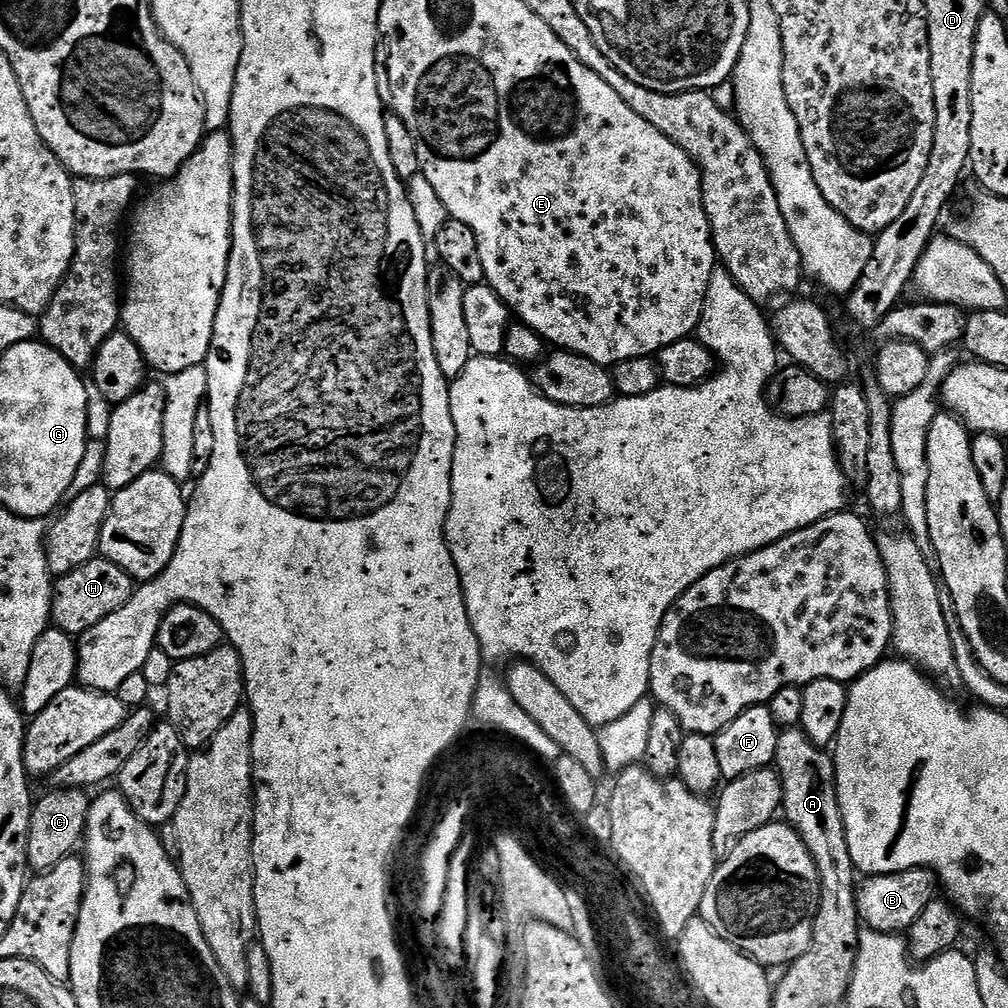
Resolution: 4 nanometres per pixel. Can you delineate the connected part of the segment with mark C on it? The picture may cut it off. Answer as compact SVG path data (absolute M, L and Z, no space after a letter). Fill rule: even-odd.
M56 788L37 799L32 806L30 834L26 842L28 867L33 873L49 872L62 858L73 855L81 847L88 825L90 796L78 788Z

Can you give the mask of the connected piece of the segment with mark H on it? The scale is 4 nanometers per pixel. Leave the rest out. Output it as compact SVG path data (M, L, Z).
M103 558L86 562L78 566L78 570L55 581L52 589L51 623L63 632L69 632L73 638L78 638L86 630L98 626L102 618L114 614L114 610L122 610L136 593L137 587L137 581L126 574L122 566L114 566L114 562Z

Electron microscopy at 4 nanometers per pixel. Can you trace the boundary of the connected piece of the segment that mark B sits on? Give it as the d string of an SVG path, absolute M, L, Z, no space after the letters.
M911 868L905 872L891 872L889 876L868 876L865 881L857 887L856 905L861 921L871 931L881 934L907 933L938 892L938 877L930 868Z

